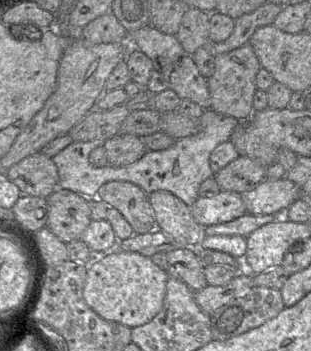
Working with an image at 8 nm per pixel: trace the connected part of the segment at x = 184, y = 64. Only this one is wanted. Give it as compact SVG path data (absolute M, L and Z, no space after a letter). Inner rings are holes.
M185 54L169 70L169 88L181 99L188 99L204 110L210 109L207 79L201 75L192 55Z

